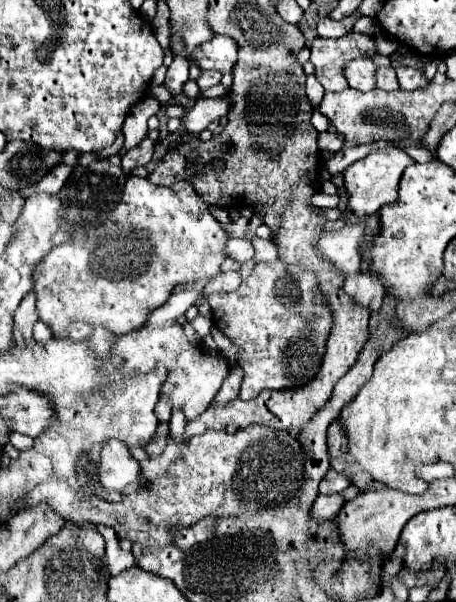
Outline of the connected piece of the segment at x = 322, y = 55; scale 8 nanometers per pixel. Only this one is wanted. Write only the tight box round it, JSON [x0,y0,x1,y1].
[311,33,375,91]

